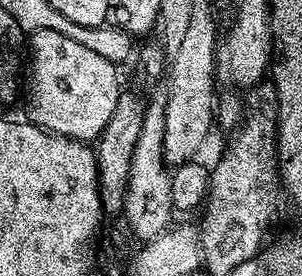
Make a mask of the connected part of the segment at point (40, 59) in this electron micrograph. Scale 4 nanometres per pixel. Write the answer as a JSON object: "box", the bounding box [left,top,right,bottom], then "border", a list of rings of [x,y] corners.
{"box":[23,30,121,141],"border":[[[37,30],[30,33],[27,38],[25,62],[27,69],[23,96],[27,98],[26,117],[30,123],[60,136],[72,137],[74,140],[96,141],[119,101],[121,85],[117,74],[118,67],[107,58],[101,57],[101,54],[86,49],[81,43],[74,42],[73,38],[68,38],[57,30]]]}

